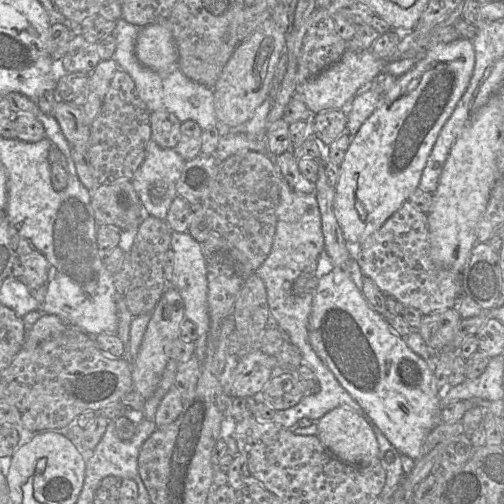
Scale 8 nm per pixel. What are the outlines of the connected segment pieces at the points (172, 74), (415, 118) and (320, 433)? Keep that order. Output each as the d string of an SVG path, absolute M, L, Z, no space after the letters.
M123 19L116 21L113 34L116 39L116 49L112 59L117 63L118 69L123 70L131 77L139 97L145 103L147 109L150 112L170 112L181 122L193 120L202 130L216 127L218 120L215 113L212 89L188 79L180 70L177 62L170 66L169 71L157 73L138 61L135 55L135 45L139 29L139 27Z
M459 37L450 43L430 47L418 62L396 79L392 88L380 97L374 112L362 124L340 163L335 188L334 212L348 243L362 243L408 200L419 186L423 169L437 137L466 91L475 65L472 40Z
M346 407L334 408L316 423L316 436L322 445L340 461L356 466L367 466L379 458L379 446L372 428L354 410Z

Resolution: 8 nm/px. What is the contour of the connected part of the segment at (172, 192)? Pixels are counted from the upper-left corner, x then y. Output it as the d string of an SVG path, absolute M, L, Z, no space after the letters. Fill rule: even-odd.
M152 139L147 143L146 156L131 179L140 200L144 215L165 220L173 199L177 196L175 183L180 176L185 160L175 151L160 147Z

